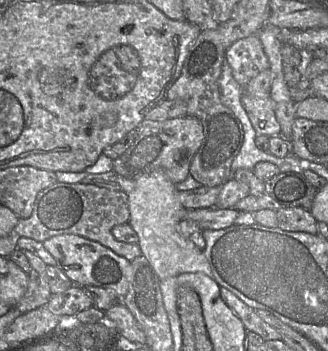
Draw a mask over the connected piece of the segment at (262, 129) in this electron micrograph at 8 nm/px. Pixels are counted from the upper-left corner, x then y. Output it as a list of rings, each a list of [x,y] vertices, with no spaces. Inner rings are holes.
[[[244,90],[241,101],[257,135],[268,137],[281,135],[280,124],[276,119],[271,97],[256,97]]]

